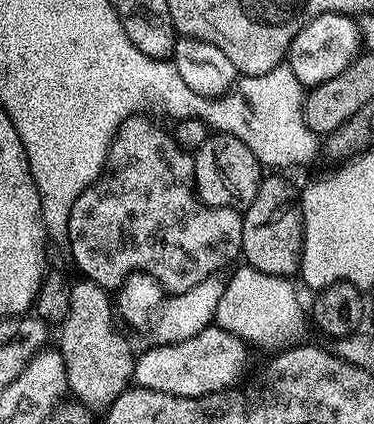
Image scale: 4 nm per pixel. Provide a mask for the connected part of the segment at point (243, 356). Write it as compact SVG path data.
M215 324L207 326L202 332L198 332L198 336L190 340L156 344L153 347L153 350L148 350L136 358L136 366L133 368L135 385L142 390L153 390L179 398L201 398L207 394L217 394L220 390L233 389L241 381L239 378L243 376L244 369L248 366L250 353L248 343Z

